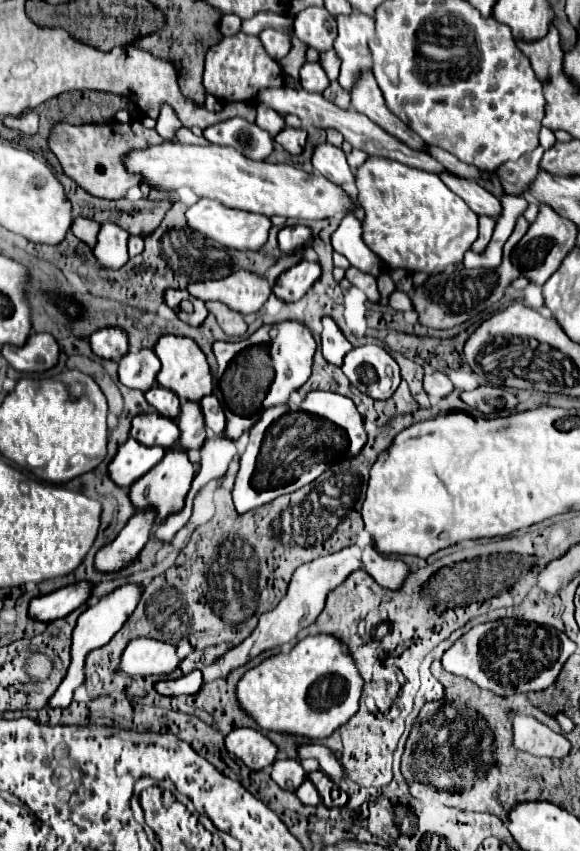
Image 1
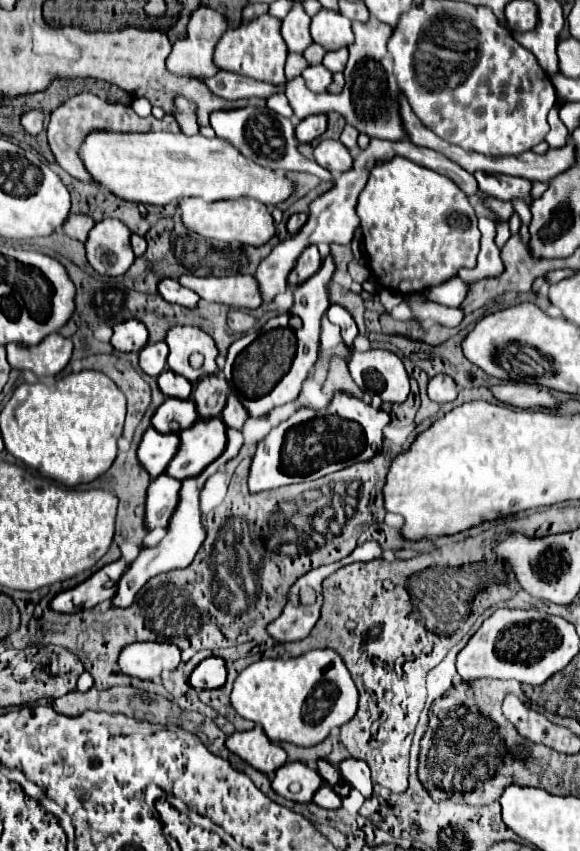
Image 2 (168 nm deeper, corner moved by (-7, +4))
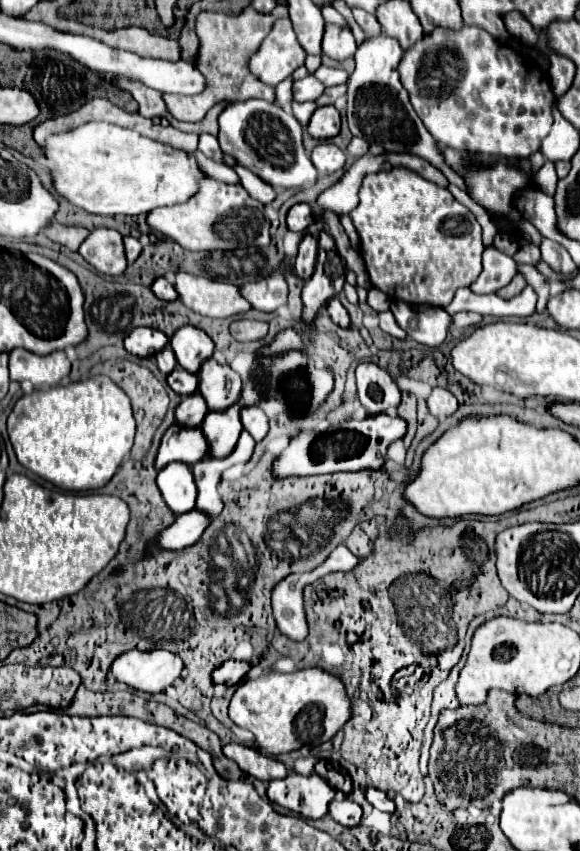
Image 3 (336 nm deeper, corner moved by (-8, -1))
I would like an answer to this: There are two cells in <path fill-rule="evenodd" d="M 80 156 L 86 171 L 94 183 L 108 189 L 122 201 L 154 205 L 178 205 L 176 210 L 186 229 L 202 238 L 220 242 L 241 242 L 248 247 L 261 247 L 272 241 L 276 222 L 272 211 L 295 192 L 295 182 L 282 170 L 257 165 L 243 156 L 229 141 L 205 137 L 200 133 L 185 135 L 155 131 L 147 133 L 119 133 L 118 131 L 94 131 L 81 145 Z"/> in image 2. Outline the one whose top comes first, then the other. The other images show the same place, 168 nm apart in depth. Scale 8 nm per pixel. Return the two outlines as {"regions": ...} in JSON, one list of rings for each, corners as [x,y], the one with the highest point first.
{"regions":[[[[94,131],[81,145],[80,156],[86,171],[94,183],[108,189],[122,201],[154,205],[176,205],[185,197],[199,197],[205,202],[218,202],[247,198],[255,200],[273,210],[277,204],[285,202],[295,192],[295,182],[282,170],[272,170],[268,166],[257,165],[243,156],[229,141],[222,138],[205,137],[200,133],[185,135],[155,131],[147,133],[119,133],[118,131]]],[[[185,197],[178,201],[177,205],[176,212],[180,215],[184,227],[212,241],[241,242],[248,247],[261,247],[272,241],[276,233],[272,211],[252,199],[240,198],[209,203],[199,197]]]]}

